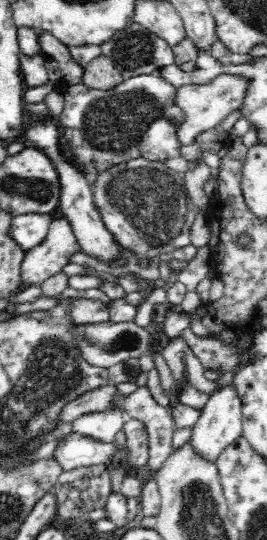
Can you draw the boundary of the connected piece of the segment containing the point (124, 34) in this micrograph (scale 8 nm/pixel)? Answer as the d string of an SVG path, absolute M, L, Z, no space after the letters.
M135 21L129 22L129 25L125 25L123 29L117 29L111 39L103 41L99 46L102 54L111 59L117 69L121 69L125 78L136 77L143 73L152 74L157 67L175 62L172 45Z

